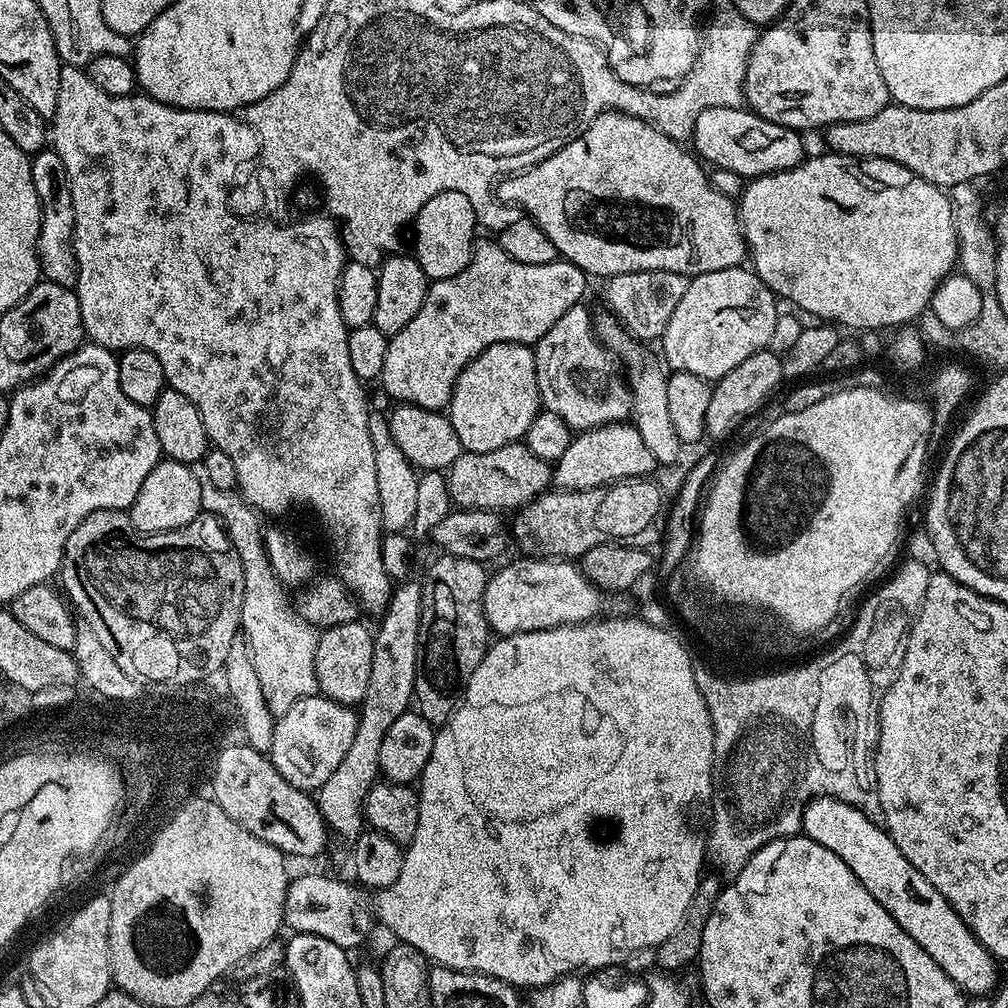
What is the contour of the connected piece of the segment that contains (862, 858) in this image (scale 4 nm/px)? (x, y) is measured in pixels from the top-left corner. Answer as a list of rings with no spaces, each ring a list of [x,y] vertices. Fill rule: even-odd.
[[[817,796],[804,805],[802,832],[818,842],[818,846],[834,850],[834,854],[854,870],[854,878],[858,878],[858,882],[862,882],[862,886],[866,886],[866,890],[870,890],[876,901],[892,915],[894,922],[898,922],[898,926],[902,926],[902,930],[906,930],[906,934],[942,966],[946,978],[956,983],[961,992],[972,998],[984,998],[997,987],[996,957],[978,942],[950,902],[946,902],[946,898],[942,898],[942,894],[906,862],[906,854],[894,846],[887,831],[873,817],[835,796]]]

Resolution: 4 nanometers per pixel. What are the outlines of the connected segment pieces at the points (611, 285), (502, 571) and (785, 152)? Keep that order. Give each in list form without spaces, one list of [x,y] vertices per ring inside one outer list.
[[[642,270],[627,272],[607,277],[604,296],[608,299],[607,307],[619,318],[620,325],[641,342],[659,341],[666,330],[666,322],[670,322],[670,314],[678,302],[682,302],[682,294],[686,294],[689,277],[674,274],[670,270]]]
[[[520,558],[493,571],[484,591],[484,617],[497,637],[557,628],[560,624],[584,624],[597,619],[604,608],[605,593],[591,584],[583,567],[571,559]]]
[[[714,106],[698,114],[698,122],[692,131],[691,143],[696,144],[695,155],[712,168],[734,170],[734,174],[739,176],[755,178],[798,166],[806,156],[800,136],[801,133],[797,129],[763,120],[757,112],[747,107]]]

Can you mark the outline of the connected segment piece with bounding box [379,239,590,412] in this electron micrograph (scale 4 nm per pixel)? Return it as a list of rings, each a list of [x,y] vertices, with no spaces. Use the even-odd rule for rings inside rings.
[[[481,239],[472,251],[466,270],[454,274],[454,278],[433,280],[428,285],[428,293],[422,302],[422,310],[414,314],[414,319],[398,334],[391,337],[386,350],[386,366],[382,366],[379,383],[401,405],[422,407],[439,412],[447,409],[452,401],[452,391],[462,370],[482,350],[498,342],[535,345],[570,310],[585,298],[584,291],[590,283],[589,277],[569,260],[557,258],[546,266],[526,266],[526,262],[514,262],[506,250],[495,239]]]

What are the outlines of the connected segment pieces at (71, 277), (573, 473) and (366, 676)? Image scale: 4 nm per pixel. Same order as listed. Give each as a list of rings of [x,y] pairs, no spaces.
[[[55,150],[37,152],[31,157],[34,174],[34,190],[38,190],[40,199],[40,237],[38,238],[38,254],[40,255],[40,274],[45,281],[57,283],[75,289],[78,278],[78,262],[76,251],[72,245],[76,215],[72,205],[72,191],[68,181],[66,162],[58,158]]]
[[[621,422],[603,424],[573,435],[566,454],[555,461],[552,470],[552,484],[562,492],[581,492],[591,488],[601,488],[616,480],[635,480],[649,475],[651,468],[657,467],[654,454],[650,454],[642,434],[638,434],[635,423]]]
[[[361,622],[339,624],[319,633],[314,654],[314,670],[323,695],[334,702],[356,706],[361,703],[370,684],[373,633]]]

